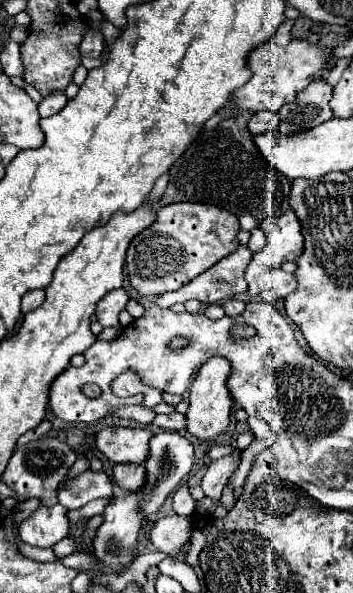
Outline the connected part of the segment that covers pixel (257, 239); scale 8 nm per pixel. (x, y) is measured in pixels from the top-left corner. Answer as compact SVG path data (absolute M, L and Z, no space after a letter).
M256 226L256 228L250 232L250 242L248 242L248 248L250 248L252 253L255 253L262 249L265 243L266 237L264 232L262 232L262 228L260 228L260 226Z

